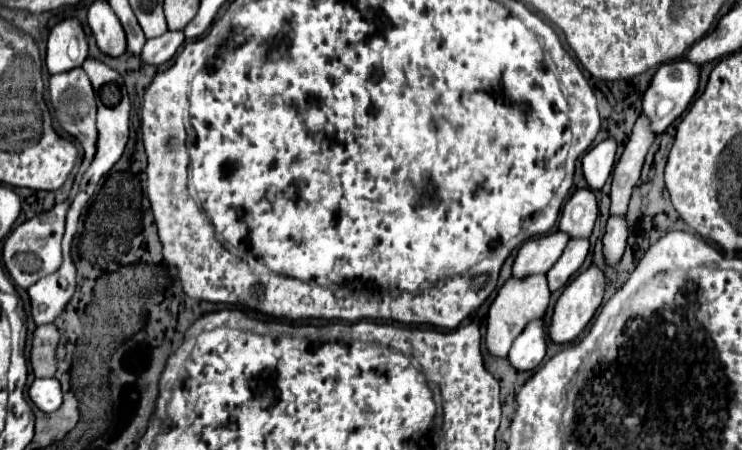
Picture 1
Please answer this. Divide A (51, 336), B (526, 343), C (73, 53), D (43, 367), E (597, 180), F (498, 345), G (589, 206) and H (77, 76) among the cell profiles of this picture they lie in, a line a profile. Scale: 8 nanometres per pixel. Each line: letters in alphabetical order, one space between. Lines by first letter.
A D
B
C
E
F
G
H

